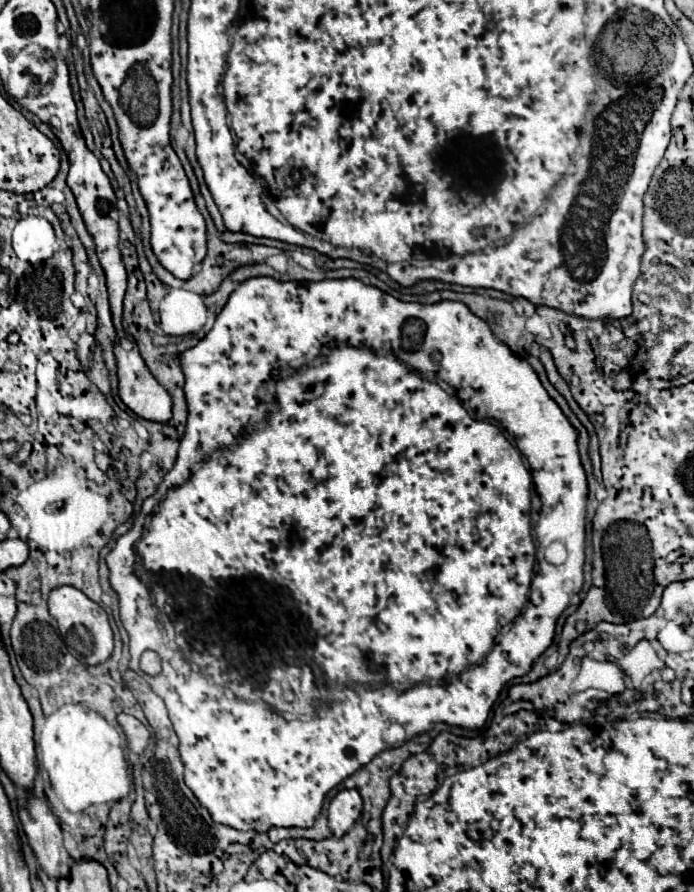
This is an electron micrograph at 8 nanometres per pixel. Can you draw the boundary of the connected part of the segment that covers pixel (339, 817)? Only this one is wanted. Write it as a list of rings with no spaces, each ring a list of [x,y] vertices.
[[[341,790],[329,804],[329,828],[335,836],[343,836],[361,816],[363,800],[361,794],[353,790]]]

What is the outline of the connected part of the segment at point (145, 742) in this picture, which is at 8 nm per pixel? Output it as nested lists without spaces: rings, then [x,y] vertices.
[[[119,714],[119,716],[117,716],[117,722],[119,722],[119,724],[123,726],[123,730],[125,730],[129,750],[141,756],[141,754],[145,752],[145,748],[149,746],[149,738],[151,738],[149,730],[147,730],[137,718],[133,718],[133,716],[129,716],[129,714]]]

